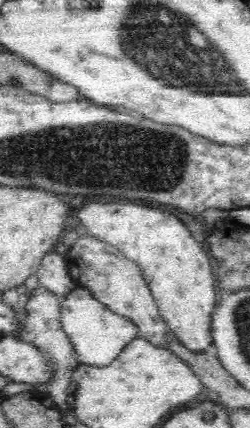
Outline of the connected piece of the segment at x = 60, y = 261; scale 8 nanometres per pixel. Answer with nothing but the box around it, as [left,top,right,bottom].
[36,251,78,299]

